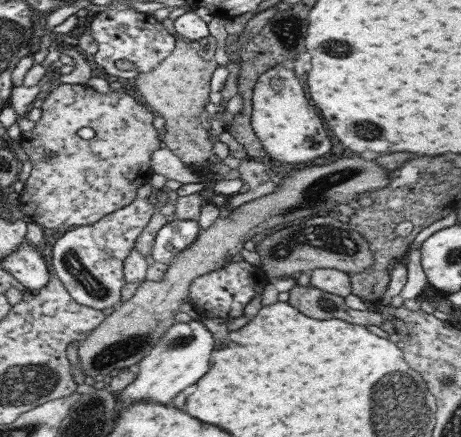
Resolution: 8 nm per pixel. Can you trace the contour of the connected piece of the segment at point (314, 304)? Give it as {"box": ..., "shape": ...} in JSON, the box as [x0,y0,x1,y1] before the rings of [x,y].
{"box":[287,284,388,325],"shape":[[[295,284],[288,291],[287,304],[297,308],[301,314],[327,320],[327,318],[339,318],[349,324],[379,325],[388,316],[374,311],[358,311],[351,309],[343,303],[343,297],[328,294],[310,286],[298,286]]]}

